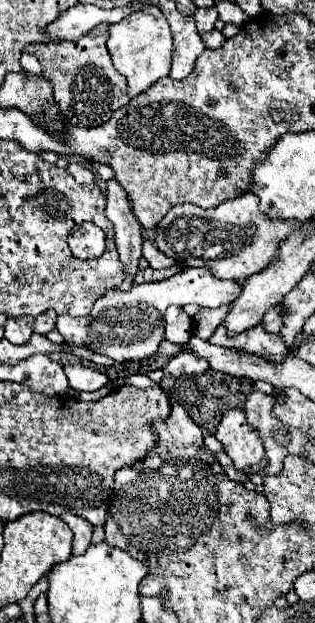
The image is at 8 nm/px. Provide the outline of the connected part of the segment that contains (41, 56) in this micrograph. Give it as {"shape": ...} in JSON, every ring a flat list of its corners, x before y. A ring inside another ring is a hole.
{"shape":[[108,24,96,26,86,38,80,38,78,42,48,42,48,44,30,44,24,48,24,52,34,54,38,62,42,64,44,78,52,84,54,102,60,108,60,114,72,124,72,126,102,126,110,120,110,116,128,104,126,98,126,78,118,74,118,70,112,66,110,54,106,50,108,40]]}

